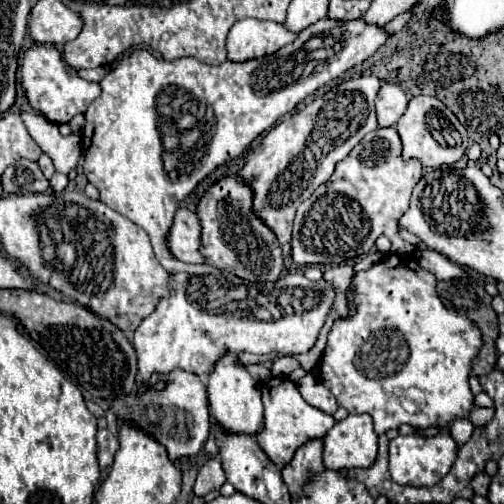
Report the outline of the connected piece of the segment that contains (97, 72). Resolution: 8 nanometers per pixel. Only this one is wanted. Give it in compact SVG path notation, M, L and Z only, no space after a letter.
M100 66L91 70L81 69L78 71L78 75L87 81L99 82L106 74L107 69Z

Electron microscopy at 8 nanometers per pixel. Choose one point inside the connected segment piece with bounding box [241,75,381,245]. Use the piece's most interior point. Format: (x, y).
(295, 157)

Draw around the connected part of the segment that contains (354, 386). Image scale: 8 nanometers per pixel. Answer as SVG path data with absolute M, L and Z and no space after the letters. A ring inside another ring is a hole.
M387 255L369 269L353 275L351 293L357 311L347 319L335 319L327 335L327 345L317 365L317 377L335 395L339 407L345 407L349 413L369 413L375 423L375 433L387 433L403 423L413 427L449 425L455 419L467 419L475 407L475 395L469 389L469 375L471 363L483 347L481 331L467 317L449 311L437 297L435 285L435 275L423 269L413 255ZM409 387L425 391L425 407L419 413L405 411L401 403L401 397Z

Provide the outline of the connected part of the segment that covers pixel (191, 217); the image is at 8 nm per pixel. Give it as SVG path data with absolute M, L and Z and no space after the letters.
M179 207L165 237L167 251L185 263L205 263L199 255L199 219L195 211Z

